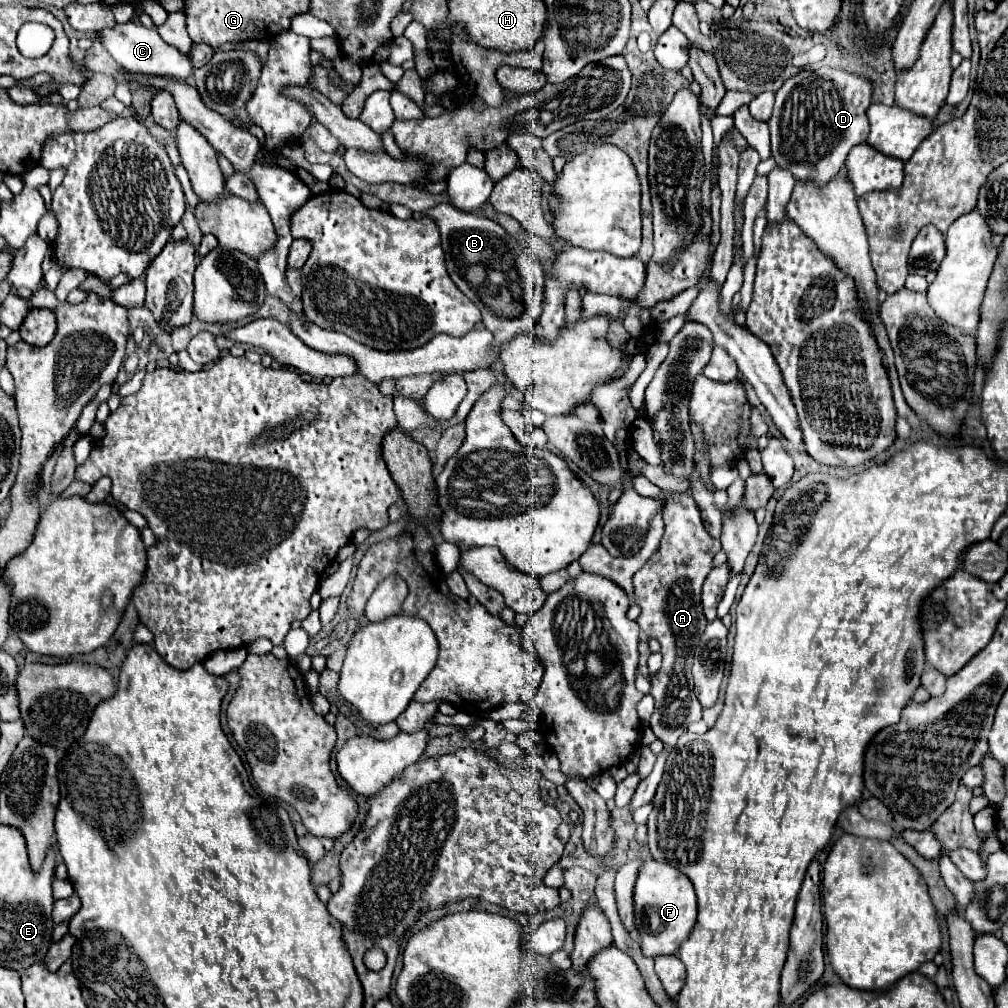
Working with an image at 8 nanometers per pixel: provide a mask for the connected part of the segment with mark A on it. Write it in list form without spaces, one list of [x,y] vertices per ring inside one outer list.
[[[673,494],[667,500],[663,522],[665,534],[659,550],[633,576],[633,596],[635,604],[641,608],[637,624],[645,636],[661,642],[663,652],[659,678],[651,682],[651,694],[655,698],[651,730],[665,746],[675,746],[677,738],[687,730],[687,726],[703,716],[703,708],[693,692],[691,662],[695,648],[699,646],[699,638],[707,626],[701,606],[701,586],[713,568],[711,560],[721,550],[721,542],[709,536],[695,500],[687,494]]]

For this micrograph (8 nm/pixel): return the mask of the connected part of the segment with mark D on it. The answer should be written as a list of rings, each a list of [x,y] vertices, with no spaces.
[[[803,68],[785,80],[775,92],[773,114],[767,122],[771,130],[771,152],[777,168],[789,170],[797,182],[811,182],[823,188],[839,176],[847,154],[869,136],[865,110],[871,104],[871,84],[859,74],[835,68]]]

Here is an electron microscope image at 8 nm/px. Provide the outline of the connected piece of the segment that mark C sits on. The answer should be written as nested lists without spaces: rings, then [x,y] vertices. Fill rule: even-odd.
[[[125,22],[95,32],[95,38],[123,66],[125,72],[143,74],[143,76],[173,76],[173,78],[189,78],[193,74],[193,66],[189,58],[183,56],[177,48],[165,44],[157,34],[157,28],[145,28],[143,24]]]

